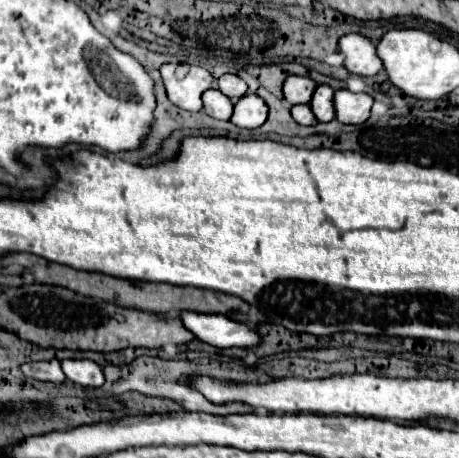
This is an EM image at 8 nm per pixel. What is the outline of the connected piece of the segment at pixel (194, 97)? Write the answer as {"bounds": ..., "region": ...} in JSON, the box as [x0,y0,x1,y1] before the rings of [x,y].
{"bounds":[160,63,212,111],"region":[[[166,63],[160,67],[160,75],[166,87],[168,99],[186,111],[202,109],[202,93],[212,87],[212,75],[188,63]]]}

